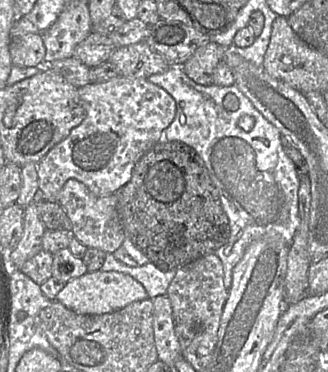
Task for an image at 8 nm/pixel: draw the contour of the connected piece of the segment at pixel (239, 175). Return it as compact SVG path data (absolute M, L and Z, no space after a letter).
M169 66L162 73L152 74L147 80L167 91L175 100L176 112L170 125L162 131L163 141L180 141L192 147L202 158L214 183L230 225L230 236L225 245L214 252L223 268L224 287L229 290L232 272L242 259L246 248L262 237L278 236L291 244L299 226L299 178L293 161L285 154L281 133L266 120L236 84L230 86L200 85L191 80L181 66Z

